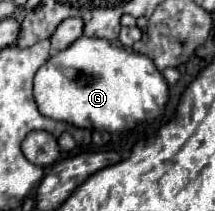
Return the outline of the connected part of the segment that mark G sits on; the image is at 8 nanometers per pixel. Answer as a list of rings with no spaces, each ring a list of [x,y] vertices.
[[[79,37],[71,47],[53,55],[35,75],[35,103],[41,115],[71,123],[79,129],[97,129],[107,133],[125,133],[139,123],[151,123],[165,113],[169,101],[169,85],[161,71],[147,59],[147,55],[129,53],[123,47],[115,47],[105,39]]]

